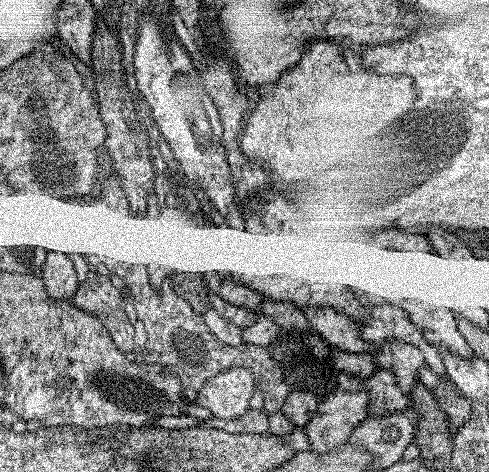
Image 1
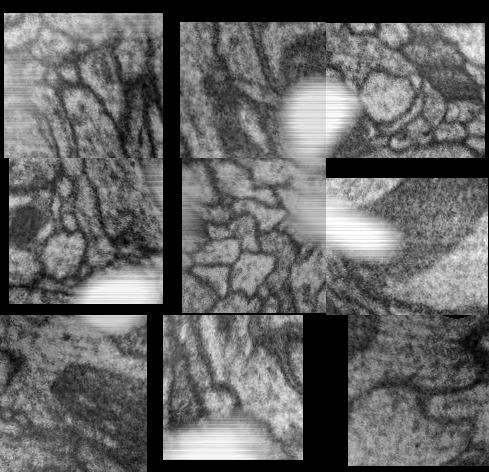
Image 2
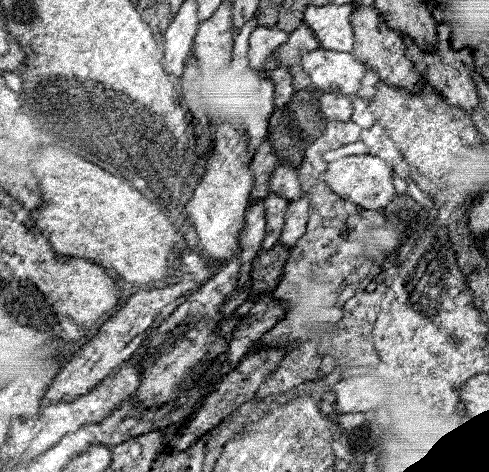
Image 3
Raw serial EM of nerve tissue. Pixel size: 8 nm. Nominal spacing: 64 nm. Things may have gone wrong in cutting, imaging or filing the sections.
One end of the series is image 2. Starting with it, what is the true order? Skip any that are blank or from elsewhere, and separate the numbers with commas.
2, 3, 1

